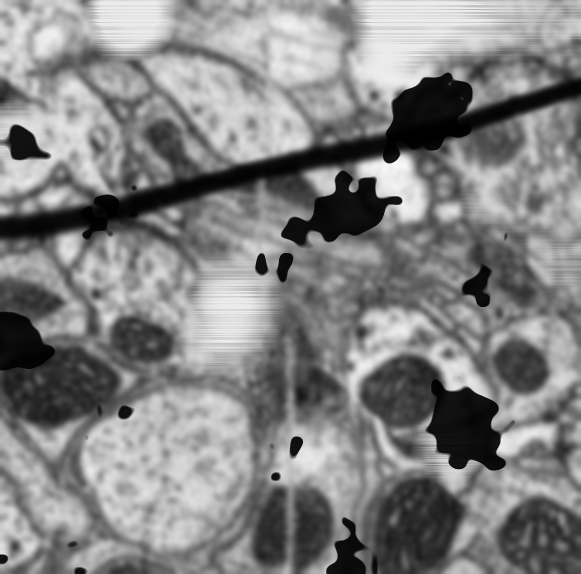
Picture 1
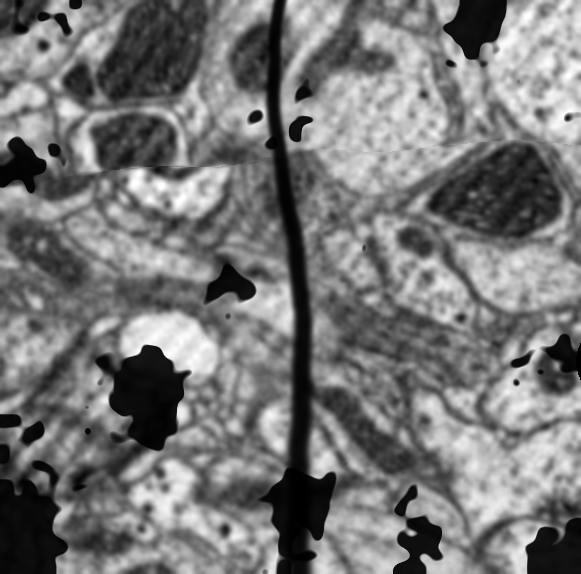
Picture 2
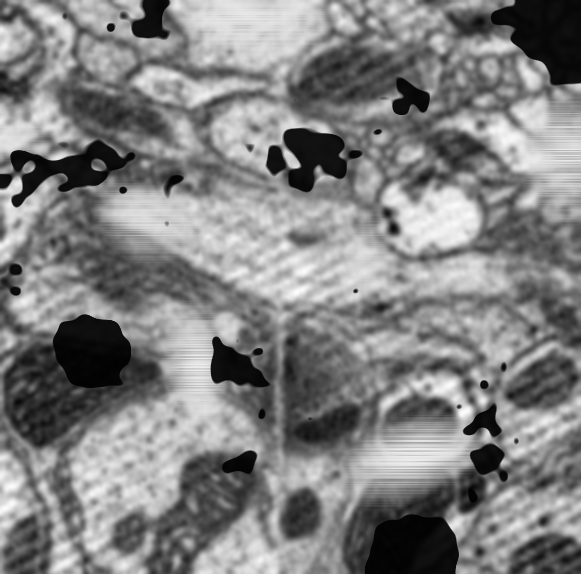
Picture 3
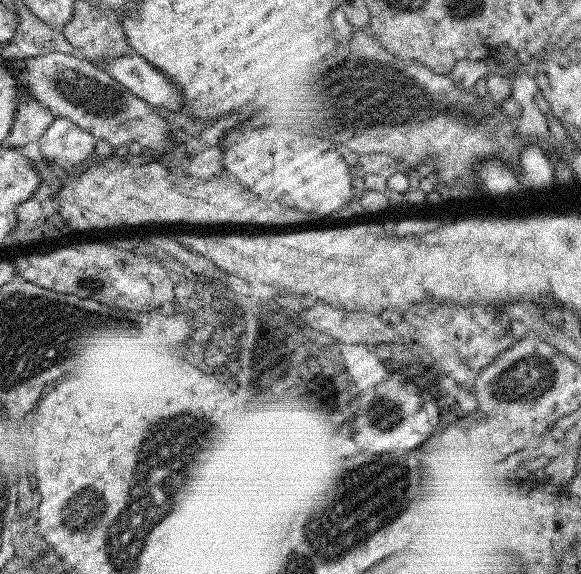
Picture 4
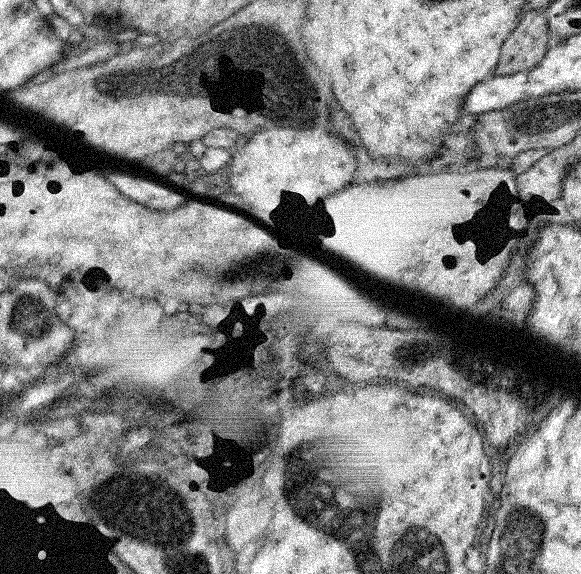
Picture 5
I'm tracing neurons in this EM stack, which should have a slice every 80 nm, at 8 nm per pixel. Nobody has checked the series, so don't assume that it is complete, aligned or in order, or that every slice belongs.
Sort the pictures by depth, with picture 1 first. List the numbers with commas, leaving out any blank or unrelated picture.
1, 2, 3, 4, 5

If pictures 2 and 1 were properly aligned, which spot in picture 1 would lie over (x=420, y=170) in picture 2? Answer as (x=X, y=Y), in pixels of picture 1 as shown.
(x=147, y=412)

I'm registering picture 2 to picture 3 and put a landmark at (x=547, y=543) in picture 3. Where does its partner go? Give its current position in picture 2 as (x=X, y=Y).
(x=4, y=21)

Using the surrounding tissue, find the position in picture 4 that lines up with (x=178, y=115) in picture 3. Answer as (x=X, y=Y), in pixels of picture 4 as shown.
(x=177, y=115)

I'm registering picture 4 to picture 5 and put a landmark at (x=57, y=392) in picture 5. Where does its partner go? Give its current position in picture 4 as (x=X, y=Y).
(x=499, y=437)

